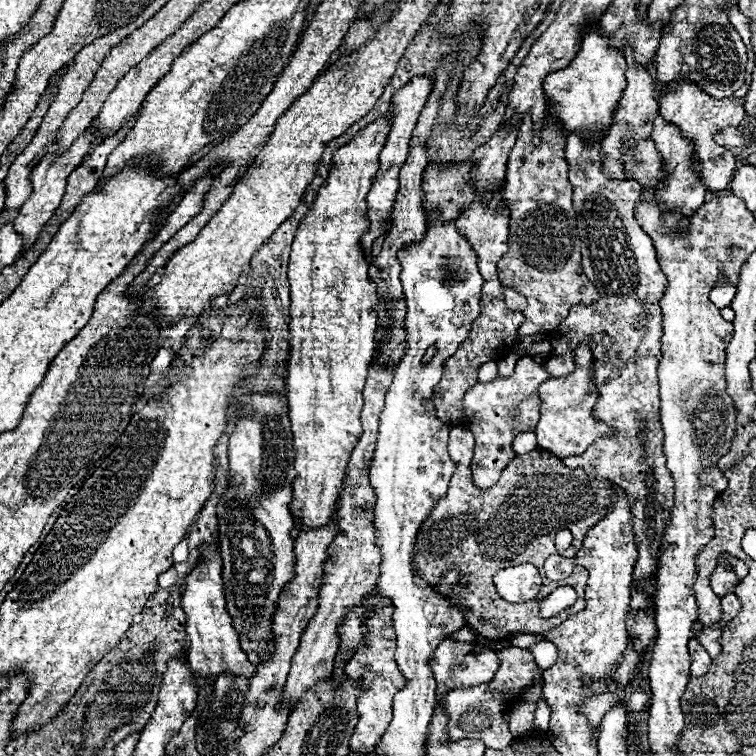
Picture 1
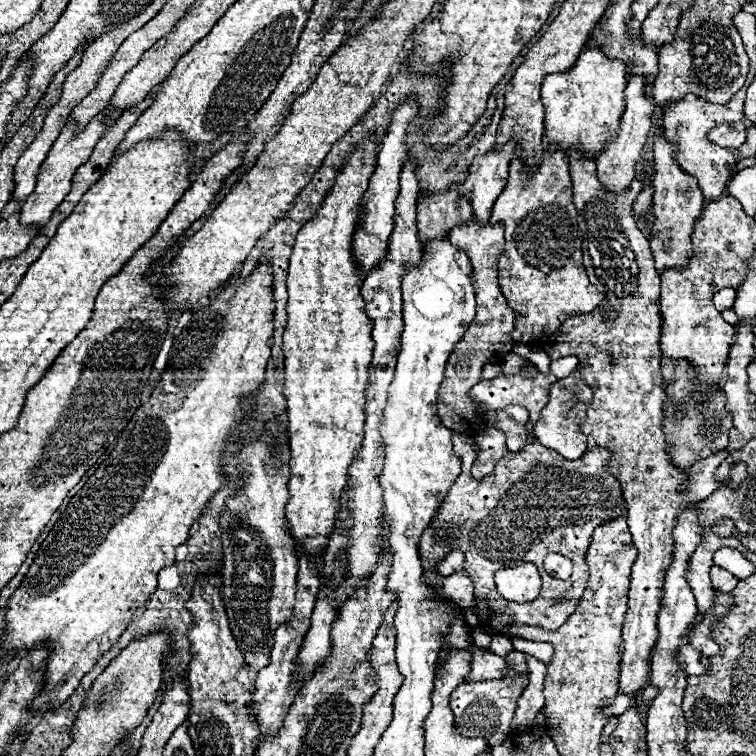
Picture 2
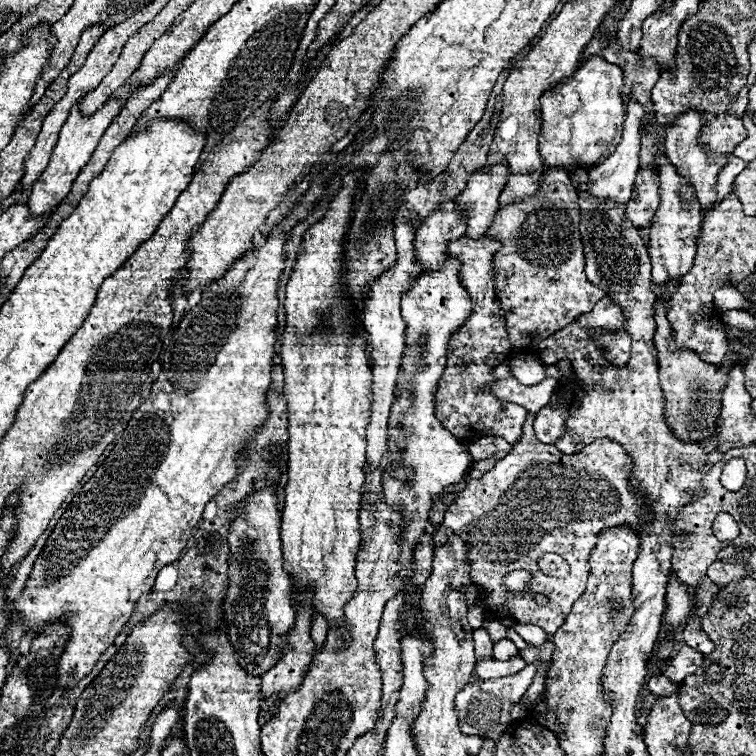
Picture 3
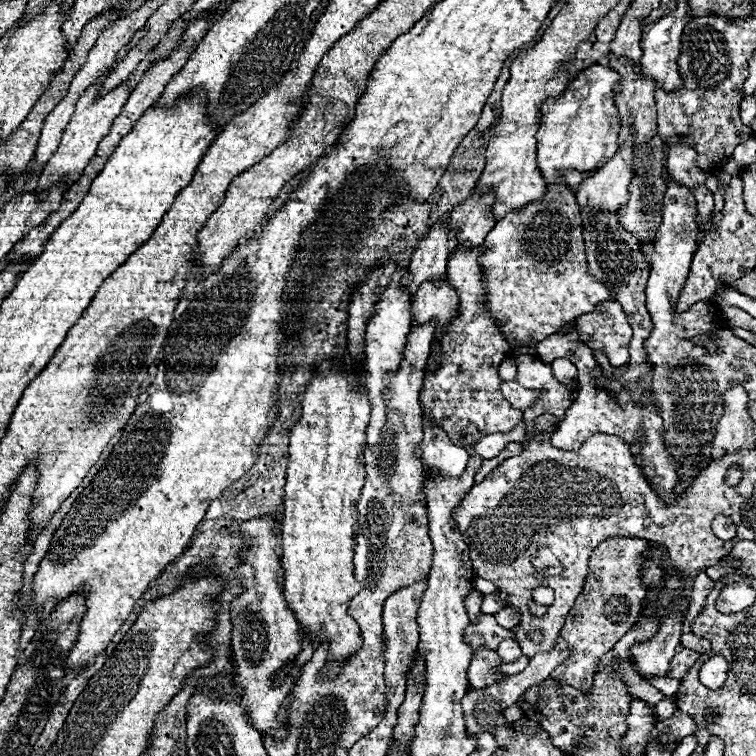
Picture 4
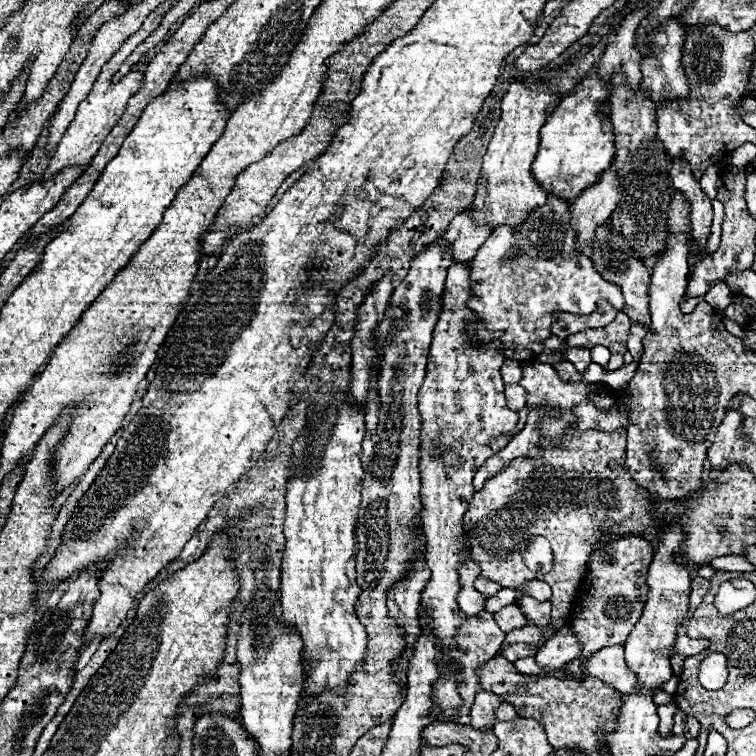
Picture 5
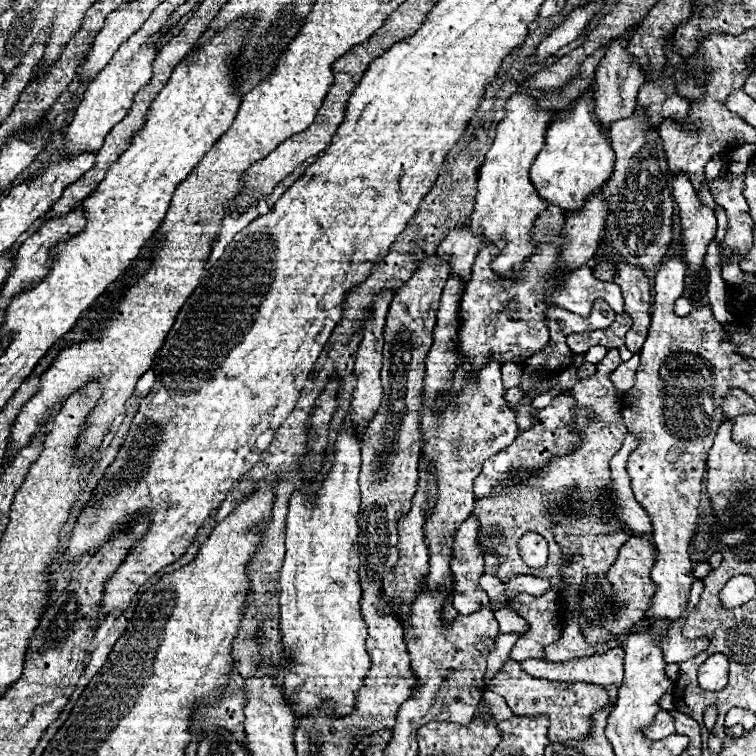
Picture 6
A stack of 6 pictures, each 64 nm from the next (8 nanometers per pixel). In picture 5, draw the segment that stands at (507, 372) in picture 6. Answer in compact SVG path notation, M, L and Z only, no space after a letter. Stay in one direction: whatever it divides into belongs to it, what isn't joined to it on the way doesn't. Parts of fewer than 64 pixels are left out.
M504 360L504 364L502 364L502 380L504 380L504 384L518 384L522 380L520 362Z

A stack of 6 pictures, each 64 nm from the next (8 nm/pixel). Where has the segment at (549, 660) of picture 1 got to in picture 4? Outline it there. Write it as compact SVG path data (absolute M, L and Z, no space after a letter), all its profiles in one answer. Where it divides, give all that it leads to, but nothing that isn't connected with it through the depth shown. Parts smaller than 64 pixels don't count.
M480 614L476 622L468 624L464 638L474 652L478 652L482 646L486 646L488 650L496 650L498 642L502 642L504 638L514 638L514 632L498 626L492 614Z

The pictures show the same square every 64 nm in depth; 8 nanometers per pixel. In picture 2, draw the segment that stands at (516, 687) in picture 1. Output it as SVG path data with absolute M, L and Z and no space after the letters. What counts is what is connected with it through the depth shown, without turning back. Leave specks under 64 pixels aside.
M518 650L510 652L510 654L506 656L506 660L508 660L510 666L512 666L512 670L510 670L506 676L514 676L514 674L520 674L520 672L526 672L526 670L528 670L528 666L526 666L526 654L522 654L522 652L518 652Z

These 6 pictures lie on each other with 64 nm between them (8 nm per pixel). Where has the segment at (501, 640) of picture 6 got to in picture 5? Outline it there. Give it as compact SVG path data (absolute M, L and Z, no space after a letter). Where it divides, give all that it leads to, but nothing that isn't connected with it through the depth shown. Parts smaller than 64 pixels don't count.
M528 624L526 628L520 628L520 630L508 632L506 638L504 638L504 644L502 644L500 652L498 652L498 656L502 654L502 650L504 650L506 646L510 646L510 644L514 644L514 642L530 642L530 644L540 644L540 646L542 646L542 632L540 632L538 626L532 626L532 624Z

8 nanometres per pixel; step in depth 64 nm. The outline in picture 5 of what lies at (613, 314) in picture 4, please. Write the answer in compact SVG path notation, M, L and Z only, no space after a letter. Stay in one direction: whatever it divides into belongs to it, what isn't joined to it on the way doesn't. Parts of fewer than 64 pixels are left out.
M617 311L616 320L604 328L595 328L578 332L578 334L570 334L566 338L566 342L570 342L570 346L586 346L586 348L594 348L594 346L606 346L612 354L624 354L626 352L626 340L630 334L630 318L622 311Z

